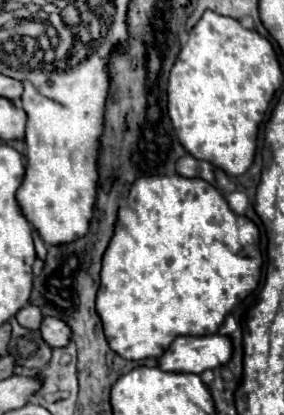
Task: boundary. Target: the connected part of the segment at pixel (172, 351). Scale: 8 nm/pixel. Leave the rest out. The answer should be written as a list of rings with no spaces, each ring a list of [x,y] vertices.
[[[178,336],[160,358],[166,372],[202,374],[208,368],[226,364],[232,358],[232,342],[228,336]]]

